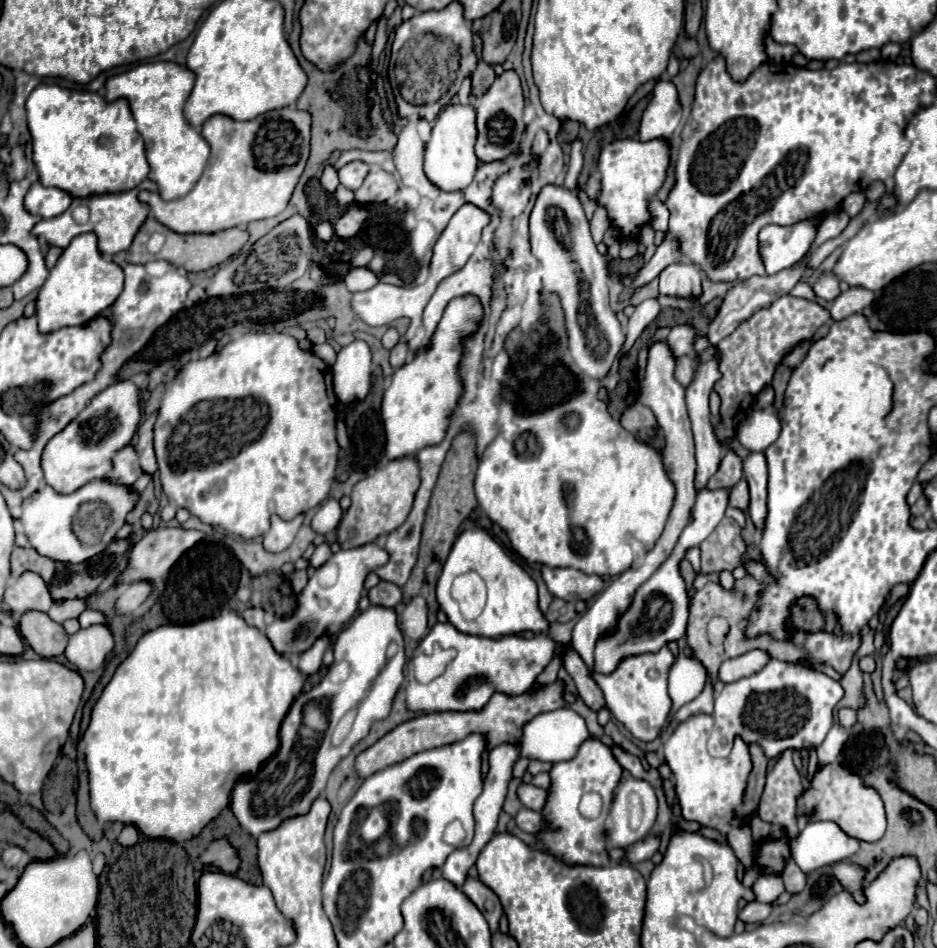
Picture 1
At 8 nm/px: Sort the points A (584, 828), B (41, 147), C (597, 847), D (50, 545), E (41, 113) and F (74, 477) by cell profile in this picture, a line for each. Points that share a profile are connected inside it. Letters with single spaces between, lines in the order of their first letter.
A C
B E
D
F

